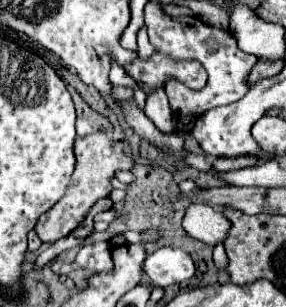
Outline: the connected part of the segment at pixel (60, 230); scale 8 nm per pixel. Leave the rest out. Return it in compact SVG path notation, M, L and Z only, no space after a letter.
M94 132L90 136L76 138L74 156L76 156L76 168L74 168L74 174L66 188L64 198L60 198L60 202L56 206L52 206L46 214L42 214L34 228L42 242L56 242L56 240L68 236L98 198L110 196L110 190L112 190L110 178L114 176L114 172L130 170L134 166L134 160L130 160L124 152L114 148L114 142L106 136L106 132Z

